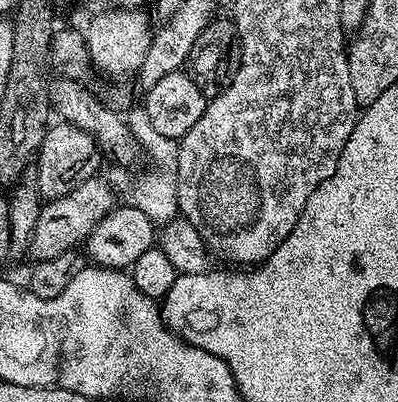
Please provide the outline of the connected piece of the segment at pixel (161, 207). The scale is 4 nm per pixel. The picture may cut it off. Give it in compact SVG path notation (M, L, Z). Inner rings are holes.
M134 105L129 108L125 116L126 124L130 126L130 132L136 137L138 147L146 150L156 162L162 163L162 171L156 177L142 171L139 175L129 175L131 172L126 169L114 169L108 175L109 182L112 184L117 198L127 207L140 209L144 217L148 217L155 225L165 225L179 218L178 209L178 145L179 140L172 137L163 137L155 127L152 120L148 117L145 106Z

